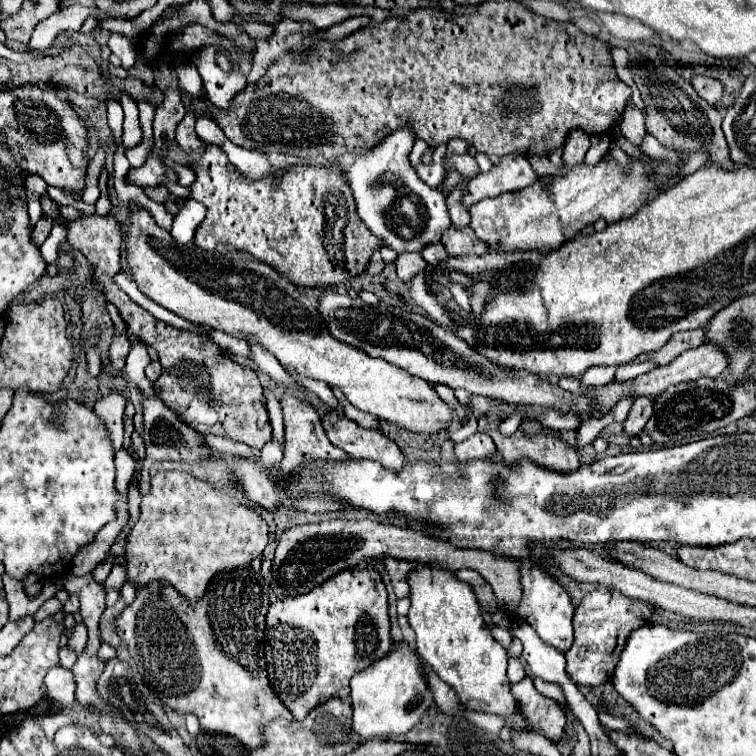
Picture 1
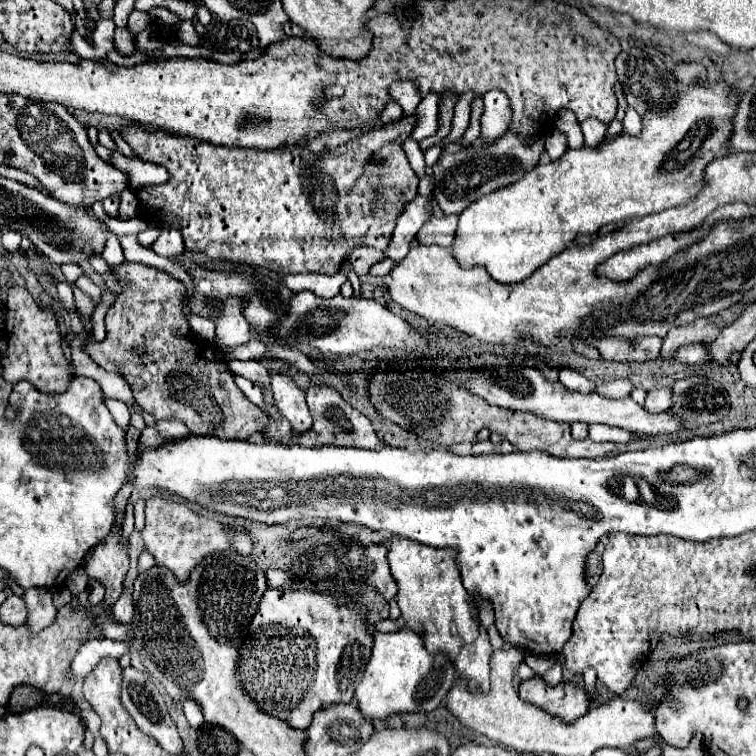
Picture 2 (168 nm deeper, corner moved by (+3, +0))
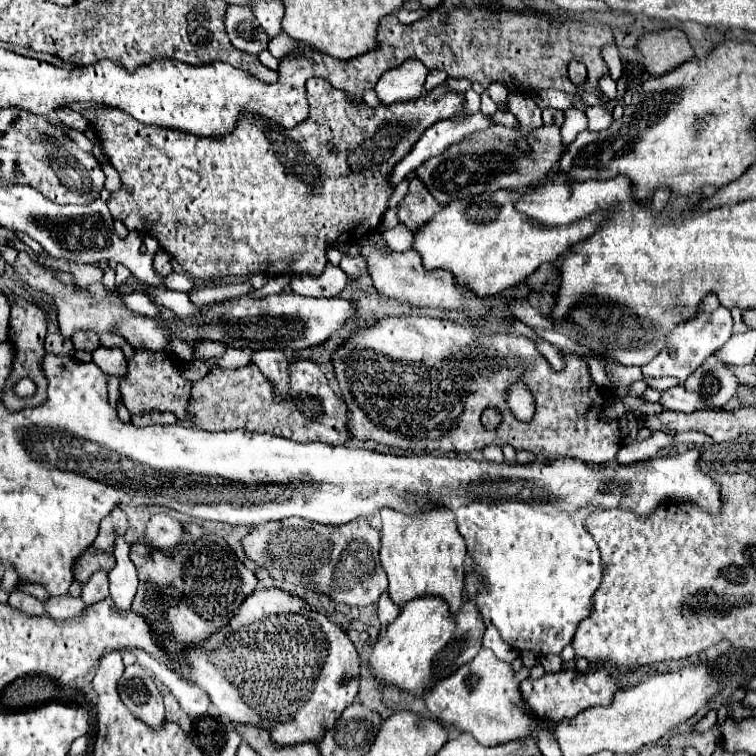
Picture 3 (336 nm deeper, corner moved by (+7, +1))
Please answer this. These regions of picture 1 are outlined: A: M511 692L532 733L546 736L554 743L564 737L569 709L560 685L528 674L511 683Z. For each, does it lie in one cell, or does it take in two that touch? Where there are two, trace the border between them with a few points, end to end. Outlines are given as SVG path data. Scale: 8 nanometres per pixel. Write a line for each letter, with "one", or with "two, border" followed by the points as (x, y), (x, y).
A: two, border (533, 677), (532, 683), (534, 687), (553, 699), (566, 715)

